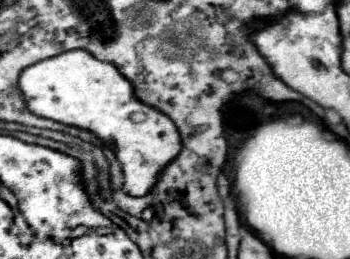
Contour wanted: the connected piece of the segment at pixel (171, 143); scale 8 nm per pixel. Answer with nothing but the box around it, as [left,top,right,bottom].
[18,50,182,196]

